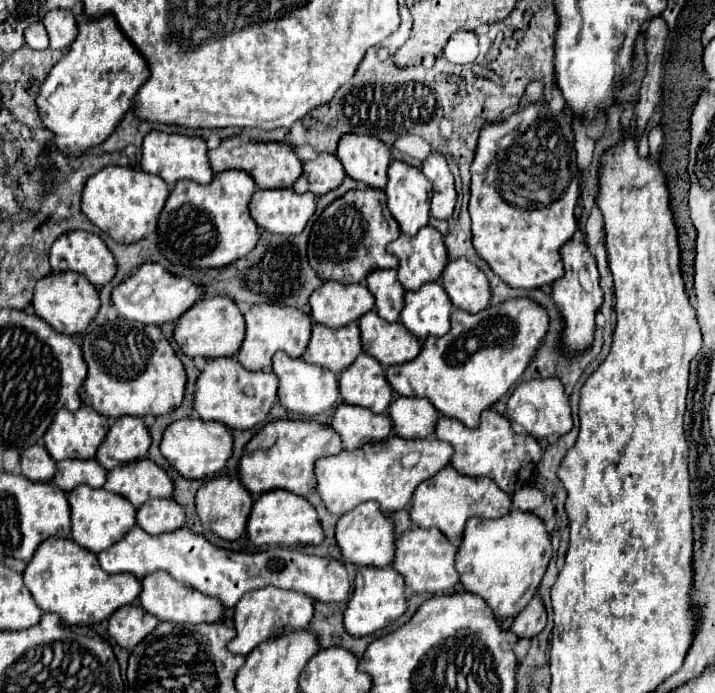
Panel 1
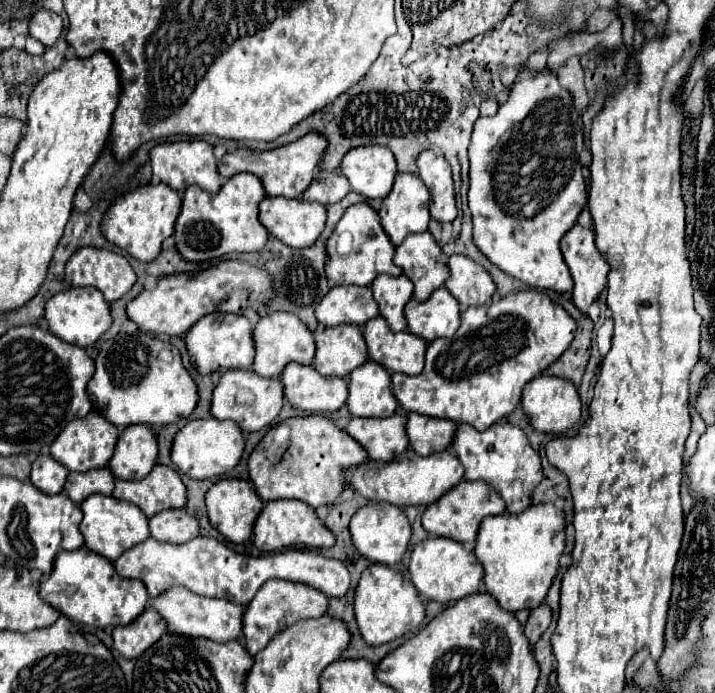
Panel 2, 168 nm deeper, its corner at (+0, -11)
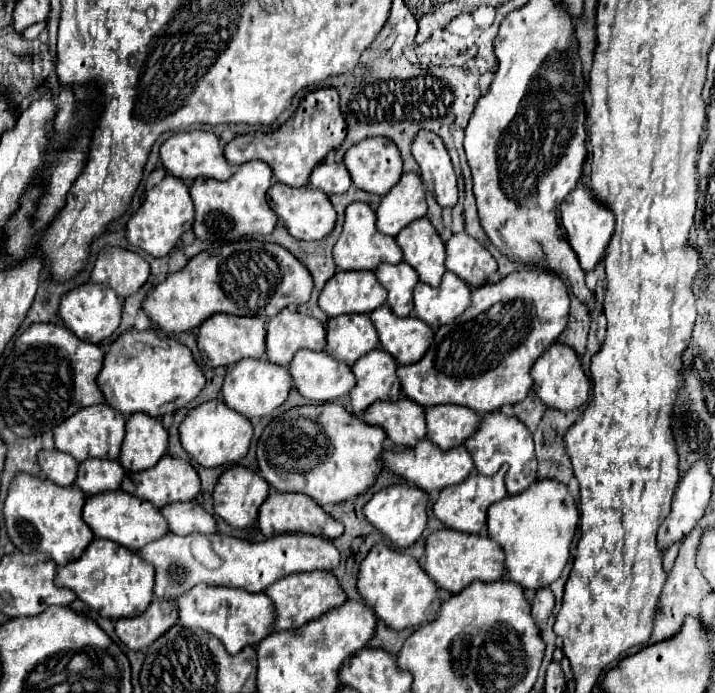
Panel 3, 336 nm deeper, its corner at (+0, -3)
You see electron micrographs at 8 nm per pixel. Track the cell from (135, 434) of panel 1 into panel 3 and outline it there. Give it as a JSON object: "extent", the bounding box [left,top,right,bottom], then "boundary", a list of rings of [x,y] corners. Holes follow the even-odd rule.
{"extent":[118,413,168,471],"boundary":[[[134,413],[128,417],[118,461],[126,471],[146,471],[166,453],[166,445],[168,431],[162,427],[160,419],[146,413]]]}

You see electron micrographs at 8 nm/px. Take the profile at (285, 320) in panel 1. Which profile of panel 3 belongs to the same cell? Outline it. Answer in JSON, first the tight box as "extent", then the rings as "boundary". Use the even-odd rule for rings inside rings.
{"extent":[266,309,326,367],"boundary":[[[282,309],[266,323],[266,359],[274,365],[288,367],[298,349],[322,351],[324,345],[326,329],[314,317]]]}

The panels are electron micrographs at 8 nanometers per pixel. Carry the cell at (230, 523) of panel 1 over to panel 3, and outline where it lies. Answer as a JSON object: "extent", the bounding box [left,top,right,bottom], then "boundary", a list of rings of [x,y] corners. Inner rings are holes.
{"extent":[214,467,270,529],"boundary":[[[228,467],[214,487],[214,511],[234,529],[246,529],[258,517],[270,485],[248,467]]]}

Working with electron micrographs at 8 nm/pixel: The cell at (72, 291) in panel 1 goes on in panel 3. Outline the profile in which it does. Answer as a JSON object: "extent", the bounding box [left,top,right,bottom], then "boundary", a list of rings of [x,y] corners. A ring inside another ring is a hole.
{"extent":[58,283,122,343],"boundary":[[[84,283],[72,291],[66,291],[60,297],[58,315],[64,321],[64,325],[80,339],[88,343],[100,343],[108,335],[114,333],[114,329],[120,325],[120,313],[122,313],[122,299],[114,295],[114,291],[106,285],[94,285]]]}

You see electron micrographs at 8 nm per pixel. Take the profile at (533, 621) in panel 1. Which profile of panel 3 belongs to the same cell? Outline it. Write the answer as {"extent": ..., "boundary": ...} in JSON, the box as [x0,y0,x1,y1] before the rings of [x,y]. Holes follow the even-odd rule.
{"extent":[532,587,554,625],"boundary":[[[548,587],[536,591],[536,597],[532,601],[532,617],[534,617],[536,625],[544,625],[552,613],[552,609],[554,609],[554,593]]]}

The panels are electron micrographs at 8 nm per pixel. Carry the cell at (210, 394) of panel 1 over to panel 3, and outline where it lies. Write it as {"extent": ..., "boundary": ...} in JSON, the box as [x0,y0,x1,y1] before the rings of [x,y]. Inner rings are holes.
{"extent":[222,359,292,419],"boundary":[[[242,359],[238,361],[224,377],[222,399],[224,403],[242,413],[248,419],[270,415],[276,407],[280,407],[292,389],[292,379],[286,367],[278,367],[268,363],[266,359]]]}

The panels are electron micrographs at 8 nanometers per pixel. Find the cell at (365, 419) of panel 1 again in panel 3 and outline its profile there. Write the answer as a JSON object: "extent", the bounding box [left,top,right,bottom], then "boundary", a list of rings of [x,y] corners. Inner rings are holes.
{"extent":[362,397,426,447],"boundary":[[[402,397],[398,399],[396,403],[392,401],[378,401],[378,403],[372,403],[364,413],[362,413],[362,421],[368,423],[368,425],[374,425],[374,427],[380,427],[384,429],[386,437],[394,443],[394,445],[404,445],[404,447],[412,447],[414,443],[418,443],[420,439],[424,439],[426,435],[426,421],[422,419],[422,407],[418,403],[414,403],[412,399],[408,397]]]}

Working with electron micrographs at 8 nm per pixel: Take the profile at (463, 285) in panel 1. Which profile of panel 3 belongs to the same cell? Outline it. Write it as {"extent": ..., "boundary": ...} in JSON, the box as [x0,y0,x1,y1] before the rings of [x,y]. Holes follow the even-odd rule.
{"extent":[446,233,498,289],"boundary":[[[466,233],[452,235],[452,239],[446,243],[446,253],[448,271],[458,275],[472,289],[484,285],[488,277],[498,271],[494,257]]]}

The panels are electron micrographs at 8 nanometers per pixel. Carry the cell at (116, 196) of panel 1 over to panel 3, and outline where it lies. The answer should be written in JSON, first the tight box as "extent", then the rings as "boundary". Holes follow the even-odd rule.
{"extent":[126,175,194,257],"boundary":[[[166,175],[158,185],[154,185],[148,191],[138,211],[130,217],[126,225],[126,239],[132,245],[144,249],[152,257],[164,257],[178,243],[180,235],[190,229],[192,221],[194,221],[194,207],[188,193],[188,185],[182,179]]]}

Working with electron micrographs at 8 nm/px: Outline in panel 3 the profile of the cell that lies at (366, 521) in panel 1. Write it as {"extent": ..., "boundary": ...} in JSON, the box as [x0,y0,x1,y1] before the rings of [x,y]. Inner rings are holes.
{"extent":[362,485,428,549],"boundary":[[[392,485],[374,493],[374,497],[364,505],[362,513],[370,521],[370,525],[374,525],[386,539],[390,539],[396,547],[404,549],[414,545],[426,527],[426,499],[428,495],[424,491],[418,491],[418,487]]]}

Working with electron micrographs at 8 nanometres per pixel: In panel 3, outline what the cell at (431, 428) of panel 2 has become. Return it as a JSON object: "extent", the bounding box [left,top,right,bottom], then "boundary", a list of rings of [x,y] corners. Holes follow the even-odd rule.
{"extent":[426,407,480,449],"boundary":[[[426,407],[426,437],[440,449],[462,445],[478,425],[480,415],[466,407]]]}

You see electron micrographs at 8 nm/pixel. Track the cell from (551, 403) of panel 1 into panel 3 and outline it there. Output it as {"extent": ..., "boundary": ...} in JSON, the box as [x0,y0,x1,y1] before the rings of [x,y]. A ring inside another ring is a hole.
{"extent":[530,343,590,411],"boundary":[[[554,343],[554,347],[550,347],[550,351],[544,351],[536,359],[536,363],[534,363],[530,373],[532,373],[532,379],[534,379],[534,393],[550,409],[574,411],[588,399],[590,381],[586,379],[576,353],[570,347],[566,347],[566,345]]]}

